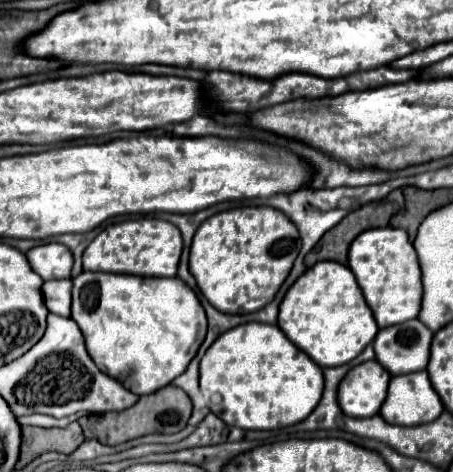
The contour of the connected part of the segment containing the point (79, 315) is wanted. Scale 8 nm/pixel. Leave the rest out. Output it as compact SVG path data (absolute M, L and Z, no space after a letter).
M81 272L77 278L73 278L71 318L81 328L87 352L101 368L101 372L123 380L125 388L139 396L153 394L159 388L171 384L177 376L181 376L207 334L207 318L197 294L177 276L141 278L131 274Z

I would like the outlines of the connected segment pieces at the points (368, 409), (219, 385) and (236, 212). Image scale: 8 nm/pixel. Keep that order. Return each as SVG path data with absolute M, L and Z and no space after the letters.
M377 360L351 368L339 386L339 406L347 416L375 416L385 400L391 374Z
M247 322L243 326L231 328L227 334L219 336L219 340L211 344L201 360L199 384L205 404L223 422L245 430L277 430L297 424L313 412L323 394L323 370L305 352L293 346L279 330L279 326Z
M241 206L207 218L195 232L189 268L201 292L227 314L257 312L267 306L299 256L299 230L287 216L267 206Z

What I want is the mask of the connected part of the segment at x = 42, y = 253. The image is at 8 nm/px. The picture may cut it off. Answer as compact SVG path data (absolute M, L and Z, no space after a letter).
M51 242L43 246L35 246L27 252L27 260L31 268L43 278L43 280L61 280L71 278L73 268L73 256L71 250L63 244Z

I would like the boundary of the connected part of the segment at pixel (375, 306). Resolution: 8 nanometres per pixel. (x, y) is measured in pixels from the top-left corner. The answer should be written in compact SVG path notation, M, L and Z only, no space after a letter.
M371 228L361 232L349 248L349 268L353 270L379 328L417 318L423 298L421 268L417 252L403 228Z

